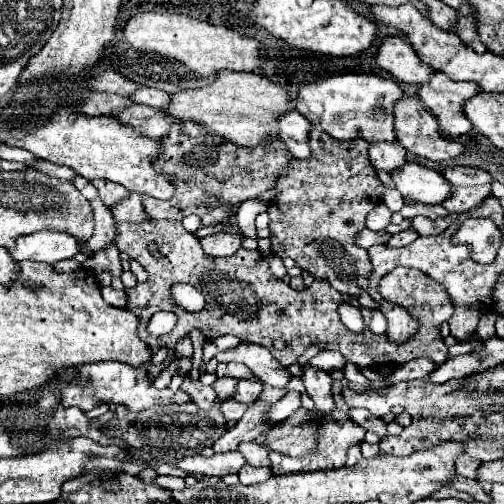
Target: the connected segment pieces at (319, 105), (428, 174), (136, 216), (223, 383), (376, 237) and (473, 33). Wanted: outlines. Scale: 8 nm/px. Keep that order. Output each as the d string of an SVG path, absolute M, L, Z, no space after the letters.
M340 74L300 88L296 110L312 124L322 124L336 140L364 138L368 142L394 142L394 104L402 96L404 90L392 78L376 74Z
M406 162L402 170L392 174L392 180L406 200L414 200L418 204L442 204L452 192L452 186L438 170L416 162Z
M132 194L128 200L116 204L112 212L118 222L146 222L148 220L148 214L144 212L142 196L138 194Z
M218 378L218 380L214 382L214 390L216 390L218 398L228 398L228 396L232 396L234 390L236 390L236 382L238 382L238 380L234 380L234 378Z
M364 228L364 230L356 236L356 244L362 246L362 248L370 248L370 246L376 246L376 244L386 244L390 238L392 238L392 236L390 236L386 230L374 232L374 230Z
M462 16L460 20L458 20L458 28L454 30L456 34L460 34L462 36L462 40L470 46L470 48L474 48L476 52L484 52L486 50L486 46L482 44L482 40L478 38L478 28L474 26L476 24L476 18L472 18L472 16Z

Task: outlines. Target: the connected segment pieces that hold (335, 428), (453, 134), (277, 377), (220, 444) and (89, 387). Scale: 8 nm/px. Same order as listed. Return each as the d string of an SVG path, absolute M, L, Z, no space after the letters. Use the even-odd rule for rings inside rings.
M340 380L334 382L332 386L334 392L334 400L336 400L336 408L330 416L322 416L322 424L320 424L320 434L318 434L318 448L310 454L310 456L302 456L302 458L288 458L284 456L284 460L276 460L272 458L272 470L274 474L296 474L296 472L312 472L312 470L336 470L342 468L346 462L346 452L350 446L360 444L364 440L366 430L362 426L358 426L356 422L350 420L348 416L348 406L342 398L342 388L340 388Z
M436 72L430 84L420 86L418 98L436 116L440 132L446 138L460 138L472 134L472 124L464 116L464 102L480 94L482 88L476 82L456 82L446 74Z
M240 342L234 350L226 350L215 356L218 362L242 362L246 364L264 384L276 386L276 388L286 388L292 374L286 366L282 366L276 358L272 358L272 354L258 346L258 344L250 344L250 342Z
M262 402L252 404L246 410L246 414L232 428L228 428L228 432L212 446L214 452L238 450L240 442L250 442L250 440L256 440L256 438L264 436L268 432L268 428L274 426L270 422L270 418L266 416L268 408L270 408L270 404L262 404Z
M96 362L96 364L84 364L74 368L76 380L66 384L60 390L60 402L62 406L78 406L80 410L88 412L96 408L98 404L122 404L132 412L142 412L152 406L168 406L168 404L186 404L192 402L192 398L184 390L170 392L168 388L158 390L154 388L152 380L146 378L146 368L130 368L128 364L118 362Z

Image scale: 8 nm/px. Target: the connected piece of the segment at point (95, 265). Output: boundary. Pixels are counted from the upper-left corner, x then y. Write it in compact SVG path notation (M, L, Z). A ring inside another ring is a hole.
M108 248L106 252L96 252L92 258L84 262L84 268L94 270L94 272L110 272L114 276L122 274L120 266L120 252L118 248Z

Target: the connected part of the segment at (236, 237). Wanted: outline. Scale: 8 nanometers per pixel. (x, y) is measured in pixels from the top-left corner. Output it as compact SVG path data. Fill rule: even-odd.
M218 232L200 240L202 250L210 256L232 256L240 248L242 234L226 234Z

